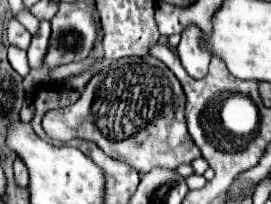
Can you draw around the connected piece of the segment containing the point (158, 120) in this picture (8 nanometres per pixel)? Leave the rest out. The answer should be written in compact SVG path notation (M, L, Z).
M151 55L123 57L103 67L73 105L47 111L41 125L53 141L65 143L73 137L95 141L109 157L145 175L155 167L175 169L201 155L187 131L183 111L185 93L161 61Z

